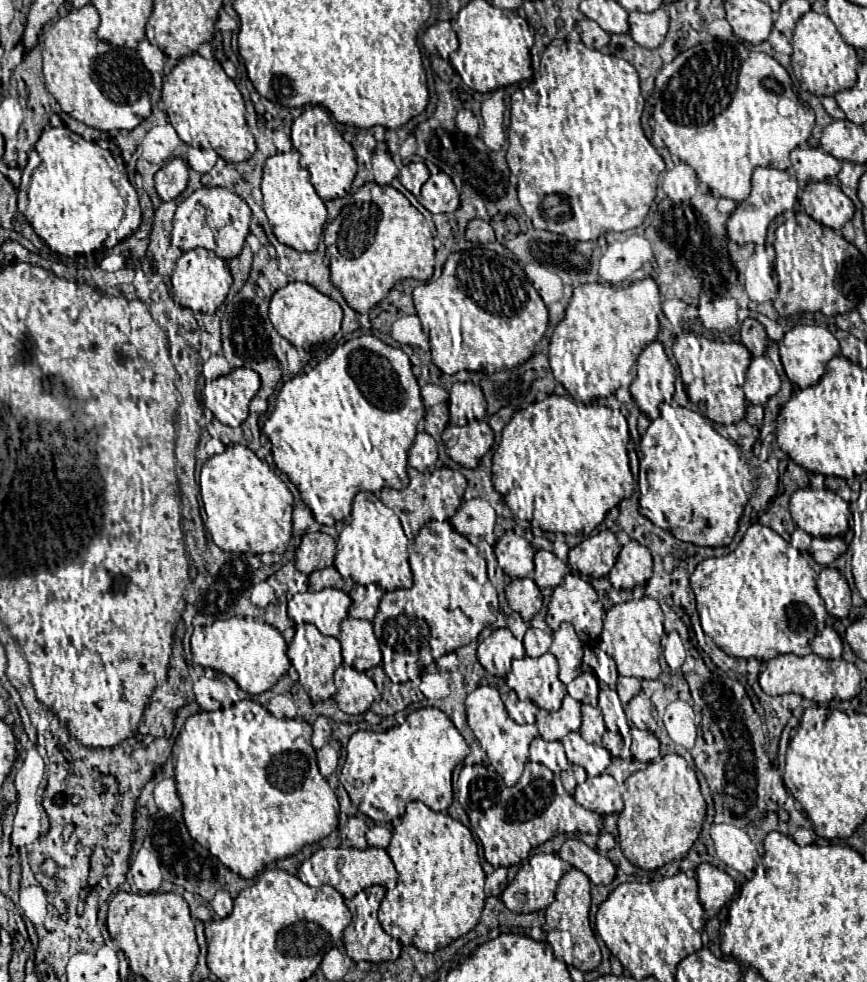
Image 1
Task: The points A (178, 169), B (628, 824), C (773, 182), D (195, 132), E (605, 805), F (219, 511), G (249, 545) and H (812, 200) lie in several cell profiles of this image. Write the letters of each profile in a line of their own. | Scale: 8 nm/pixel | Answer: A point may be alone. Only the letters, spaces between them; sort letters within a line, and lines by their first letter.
A
B
C
D
E
F G
H

